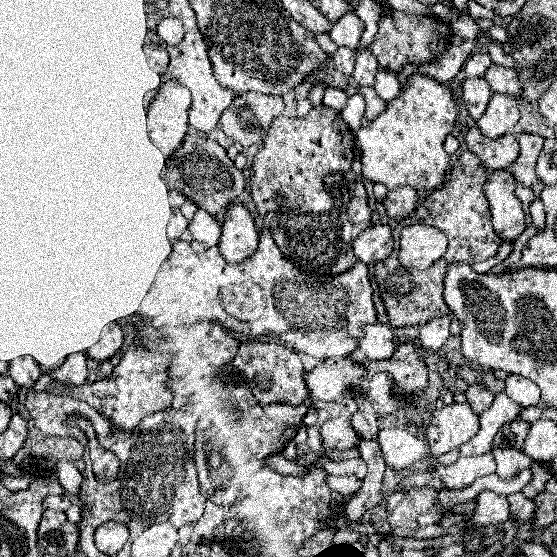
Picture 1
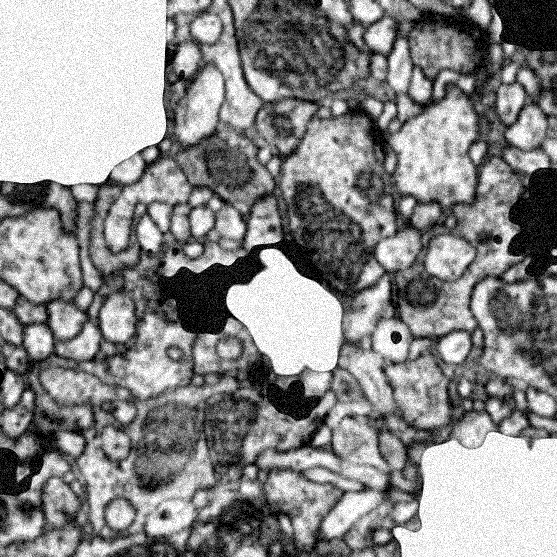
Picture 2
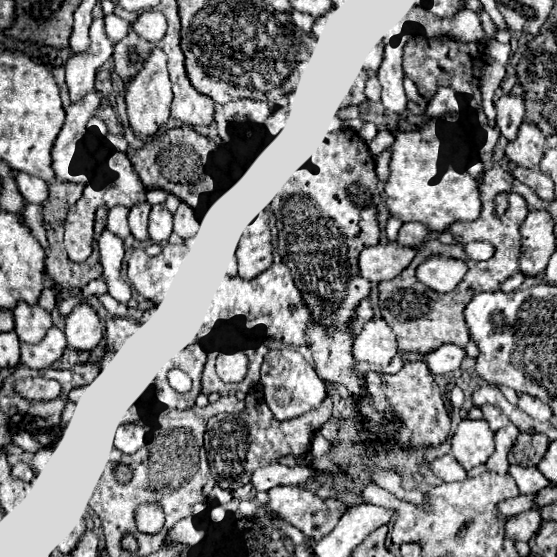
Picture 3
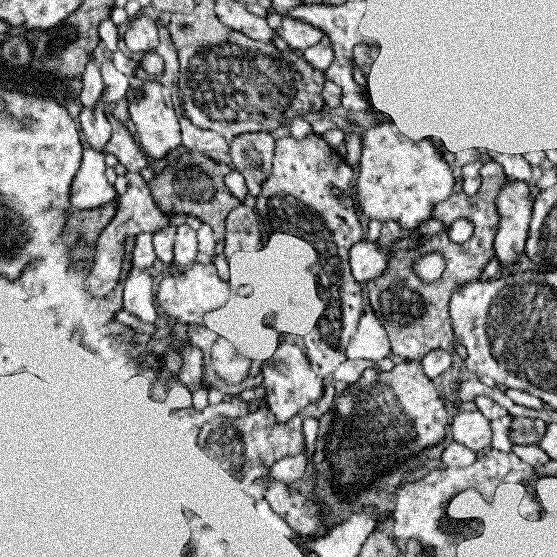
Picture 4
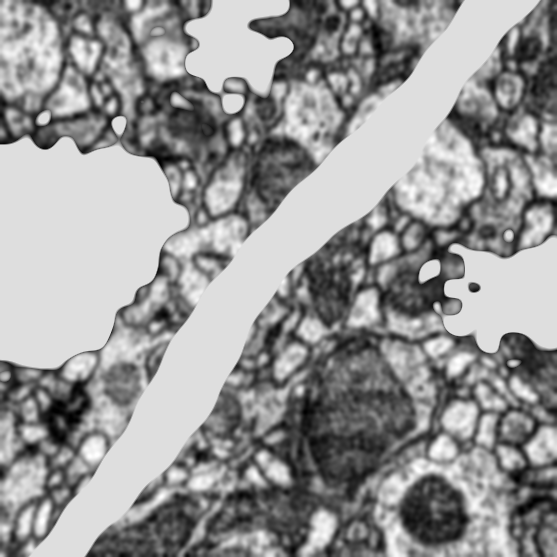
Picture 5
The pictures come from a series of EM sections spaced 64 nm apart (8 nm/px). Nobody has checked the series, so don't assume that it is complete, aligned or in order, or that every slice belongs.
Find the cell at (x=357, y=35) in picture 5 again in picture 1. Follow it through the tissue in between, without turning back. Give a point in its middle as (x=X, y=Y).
(x=344, y=60)

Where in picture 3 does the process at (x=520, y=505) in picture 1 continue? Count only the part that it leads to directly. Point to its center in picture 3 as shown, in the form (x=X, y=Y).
(x=545, y=548)

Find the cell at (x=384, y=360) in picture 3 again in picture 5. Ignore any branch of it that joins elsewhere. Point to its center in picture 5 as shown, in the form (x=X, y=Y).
(x=366, y=315)

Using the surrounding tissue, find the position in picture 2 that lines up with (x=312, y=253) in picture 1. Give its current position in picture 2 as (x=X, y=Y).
(x=338, y=255)

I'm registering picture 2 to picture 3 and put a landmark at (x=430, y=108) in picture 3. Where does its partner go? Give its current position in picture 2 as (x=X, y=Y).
(x=436, y=91)

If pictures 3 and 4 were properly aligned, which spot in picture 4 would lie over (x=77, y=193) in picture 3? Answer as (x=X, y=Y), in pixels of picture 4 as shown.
(x=100, y=223)

